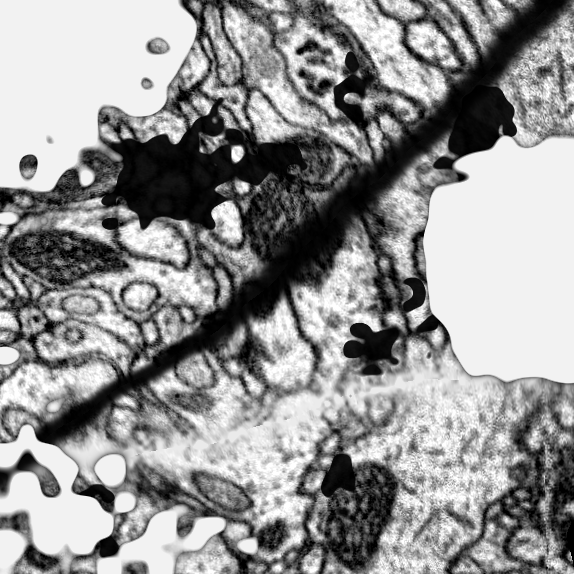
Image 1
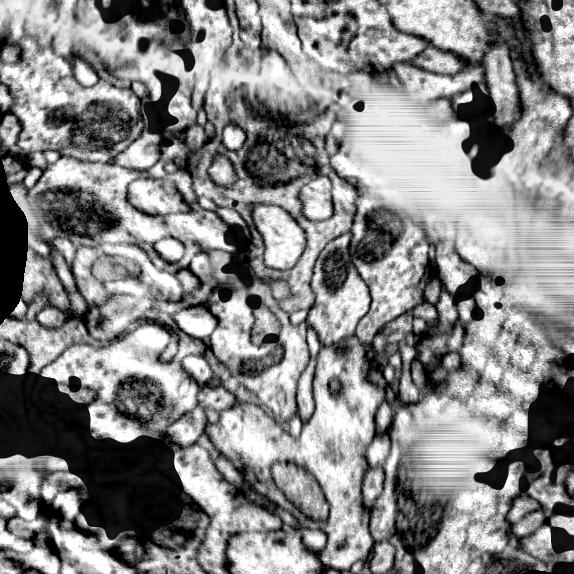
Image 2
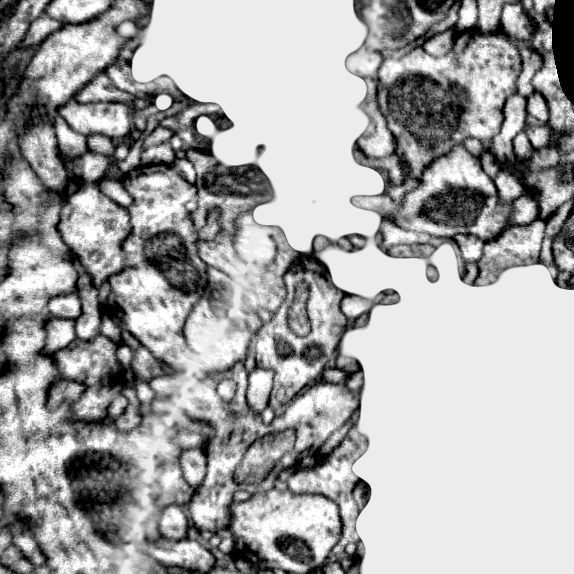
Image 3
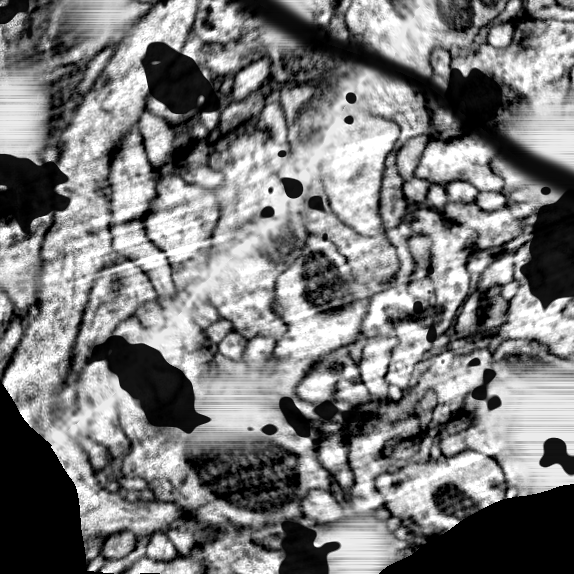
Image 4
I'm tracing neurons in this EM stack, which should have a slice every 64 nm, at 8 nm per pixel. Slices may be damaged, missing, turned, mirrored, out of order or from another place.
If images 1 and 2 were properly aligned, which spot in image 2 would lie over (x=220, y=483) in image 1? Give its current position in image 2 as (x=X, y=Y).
(x=303, y=481)

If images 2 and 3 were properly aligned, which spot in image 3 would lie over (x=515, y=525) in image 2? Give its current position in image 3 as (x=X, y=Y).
(x=30, y=565)

